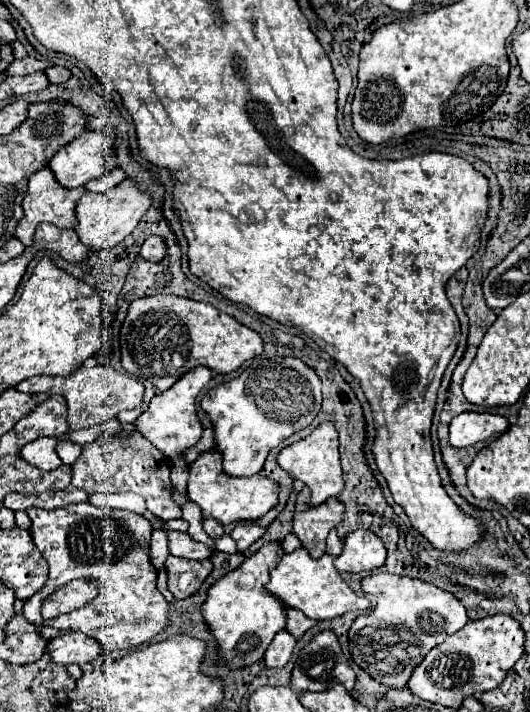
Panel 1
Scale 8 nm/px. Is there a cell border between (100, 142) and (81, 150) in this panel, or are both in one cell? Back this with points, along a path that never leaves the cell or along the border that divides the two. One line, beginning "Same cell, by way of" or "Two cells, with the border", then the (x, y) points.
Same cell, by way of (91, 149)

